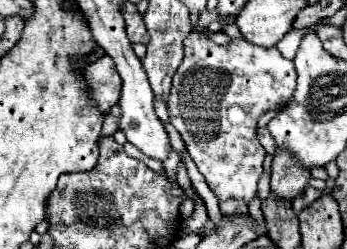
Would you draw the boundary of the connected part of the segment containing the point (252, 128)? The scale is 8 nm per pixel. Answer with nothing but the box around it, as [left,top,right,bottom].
[168,32,294,204]

